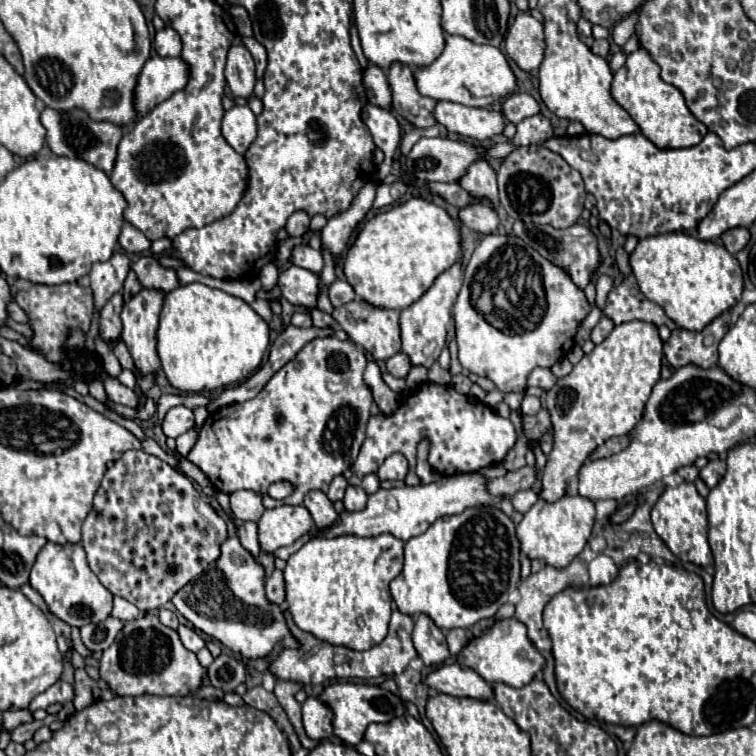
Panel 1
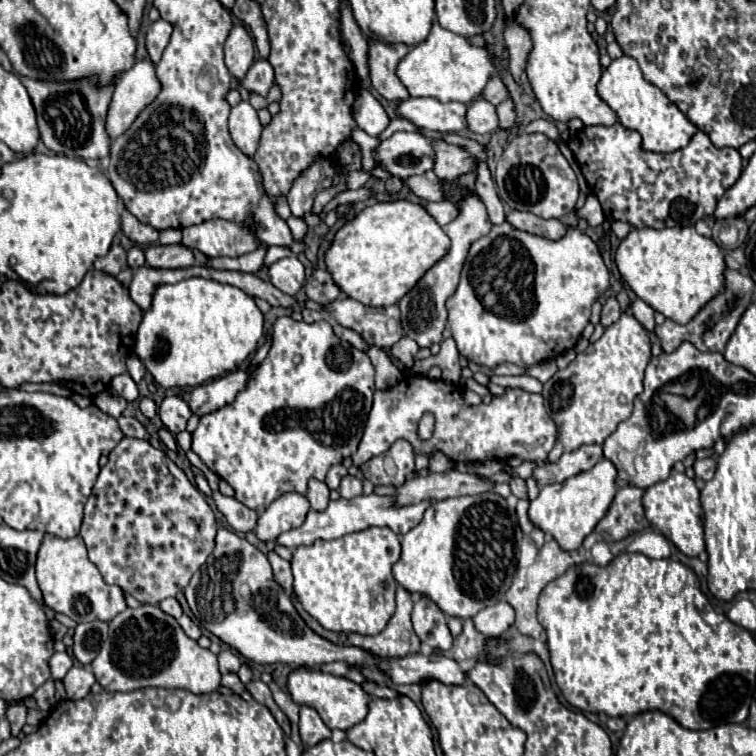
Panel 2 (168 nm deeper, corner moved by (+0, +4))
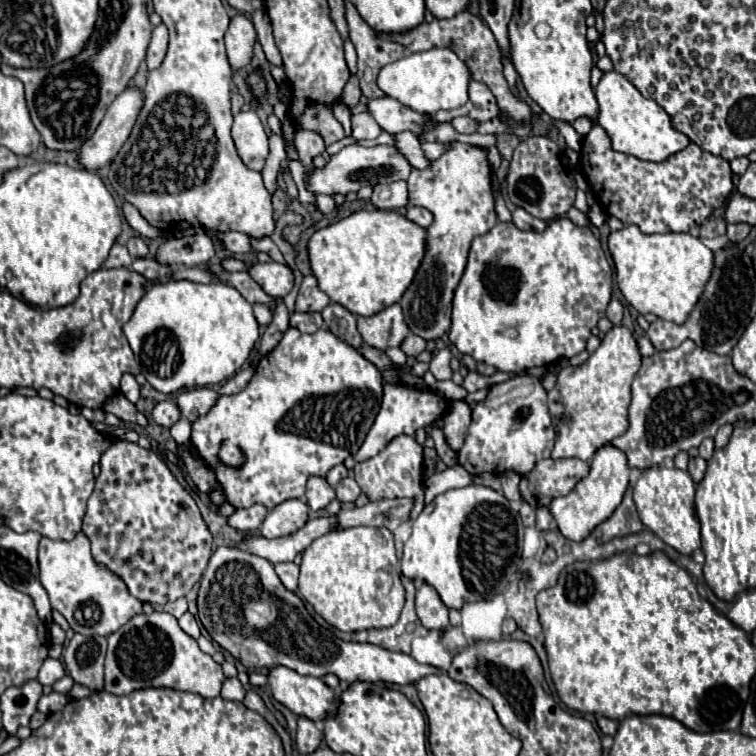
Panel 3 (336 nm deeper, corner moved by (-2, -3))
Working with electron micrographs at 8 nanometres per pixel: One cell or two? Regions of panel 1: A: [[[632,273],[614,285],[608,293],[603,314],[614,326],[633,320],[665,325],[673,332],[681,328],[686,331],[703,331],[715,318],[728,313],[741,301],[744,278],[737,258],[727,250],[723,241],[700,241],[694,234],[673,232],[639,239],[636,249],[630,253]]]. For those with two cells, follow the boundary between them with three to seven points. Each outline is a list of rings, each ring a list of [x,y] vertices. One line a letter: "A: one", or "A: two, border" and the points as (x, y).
A: two, border (632, 273), (634, 274), (638, 289), (650, 300), (656, 302), (678, 327)

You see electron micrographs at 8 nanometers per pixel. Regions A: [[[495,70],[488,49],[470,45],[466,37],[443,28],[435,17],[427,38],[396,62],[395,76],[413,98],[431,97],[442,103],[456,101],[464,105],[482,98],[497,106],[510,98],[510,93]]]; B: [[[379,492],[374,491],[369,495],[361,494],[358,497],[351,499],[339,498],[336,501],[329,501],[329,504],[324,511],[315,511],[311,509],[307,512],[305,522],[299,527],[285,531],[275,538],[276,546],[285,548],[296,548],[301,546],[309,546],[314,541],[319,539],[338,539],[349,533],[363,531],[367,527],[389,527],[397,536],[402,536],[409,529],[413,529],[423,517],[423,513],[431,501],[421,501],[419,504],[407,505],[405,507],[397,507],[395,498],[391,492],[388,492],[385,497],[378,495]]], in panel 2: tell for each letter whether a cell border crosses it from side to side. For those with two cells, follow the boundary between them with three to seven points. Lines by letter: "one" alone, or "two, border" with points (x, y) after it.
A: two, border (495, 73), (481, 89), (480, 97)
B: one

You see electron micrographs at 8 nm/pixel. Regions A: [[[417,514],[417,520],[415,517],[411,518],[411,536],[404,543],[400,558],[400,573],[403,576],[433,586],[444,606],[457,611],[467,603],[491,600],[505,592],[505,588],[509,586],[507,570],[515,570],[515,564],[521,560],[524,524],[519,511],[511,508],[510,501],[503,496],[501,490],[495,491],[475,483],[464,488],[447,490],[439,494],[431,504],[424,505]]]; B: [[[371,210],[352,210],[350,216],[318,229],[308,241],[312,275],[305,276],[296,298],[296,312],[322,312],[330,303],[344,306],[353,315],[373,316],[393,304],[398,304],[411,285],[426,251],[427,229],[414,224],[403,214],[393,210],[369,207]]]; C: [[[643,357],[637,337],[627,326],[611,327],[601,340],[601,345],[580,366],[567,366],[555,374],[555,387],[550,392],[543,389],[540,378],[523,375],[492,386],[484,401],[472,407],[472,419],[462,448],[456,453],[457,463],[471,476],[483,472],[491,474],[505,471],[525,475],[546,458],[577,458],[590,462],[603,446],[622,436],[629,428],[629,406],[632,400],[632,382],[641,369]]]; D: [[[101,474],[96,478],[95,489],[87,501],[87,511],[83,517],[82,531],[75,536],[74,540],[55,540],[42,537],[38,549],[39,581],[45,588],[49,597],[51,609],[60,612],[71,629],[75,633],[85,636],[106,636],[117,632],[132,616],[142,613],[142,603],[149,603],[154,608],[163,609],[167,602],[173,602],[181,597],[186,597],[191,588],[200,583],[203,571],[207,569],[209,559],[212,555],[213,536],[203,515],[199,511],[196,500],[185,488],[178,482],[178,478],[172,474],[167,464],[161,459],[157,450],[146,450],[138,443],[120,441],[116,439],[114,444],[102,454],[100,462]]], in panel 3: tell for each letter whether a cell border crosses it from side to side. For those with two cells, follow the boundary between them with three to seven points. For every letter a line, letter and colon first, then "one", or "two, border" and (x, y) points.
A: one
B: two, border (312, 275), (317, 280), (317, 286), (331, 302)
C: two, border (548, 392), (546, 405), (555, 429), (554, 444), (550, 452), (551, 456)
D: two, border (82, 530), (82, 533), (88, 540), (94, 560), (114, 573), (127, 590), (142, 602)

